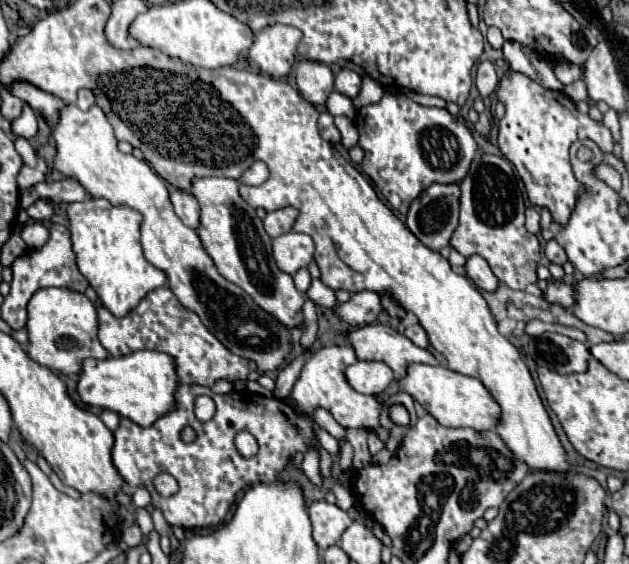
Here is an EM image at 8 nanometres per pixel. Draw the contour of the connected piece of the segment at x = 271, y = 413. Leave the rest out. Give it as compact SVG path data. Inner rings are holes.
M197 384L179 386L177 408L149 428L141 428L139 424L121 416L113 436L117 436L117 448L113 444L111 456L119 476L129 488L145 486L151 492L153 508L161 510L165 520L177 528L205 528L225 522L229 508L235 504L235 498L241 490L257 482L275 482L277 472L285 468L289 456L293 456L297 450L305 452L309 444L317 442L313 424L283 400L267 398L247 390L221 396L211 392L211 388ZM201 394L213 398L217 406L215 416L209 422L199 422L193 412L195 398ZM185 426L195 430L197 438L193 442L181 440L181 430ZM241 430L253 434L259 444L257 454L251 458L241 456L233 444L235 434ZM159 472L167 472L179 482L179 492L175 496L161 498L157 494L153 488L153 478Z

